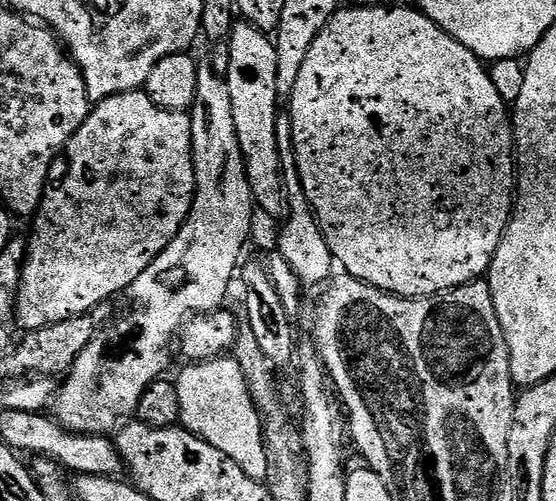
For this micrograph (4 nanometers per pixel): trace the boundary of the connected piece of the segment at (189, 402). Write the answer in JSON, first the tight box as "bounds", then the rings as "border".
{"bounds":[174,358,267,479],"border":[[[211,358],[185,367],[174,378],[180,405],[179,425],[206,440],[206,444],[214,444],[218,452],[226,452],[226,456],[230,456],[230,460],[234,460],[234,464],[238,464],[238,468],[242,468],[242,472],[251,478],[267,479],[266,444],[258,412],[254,408],[254,400],[250,400],[246,376],[242,376],[242,368],[238,368],[235,358]]]}

